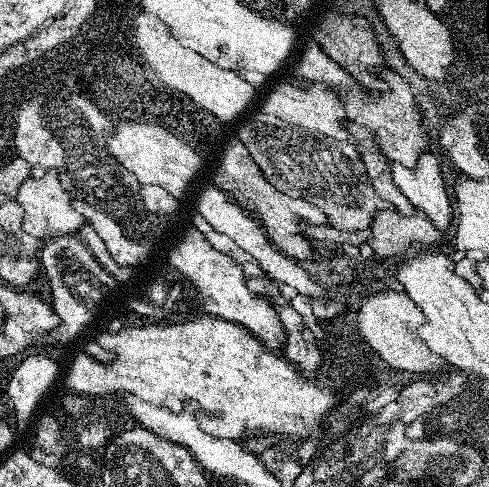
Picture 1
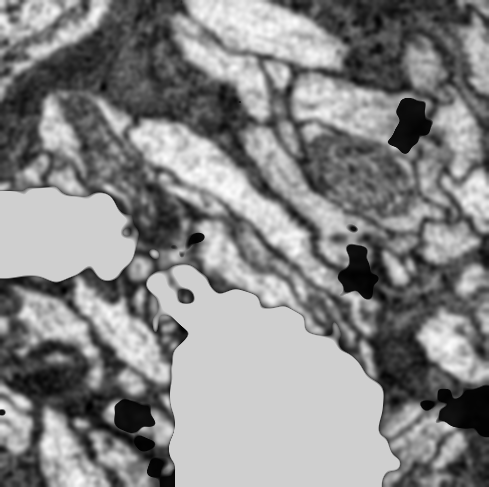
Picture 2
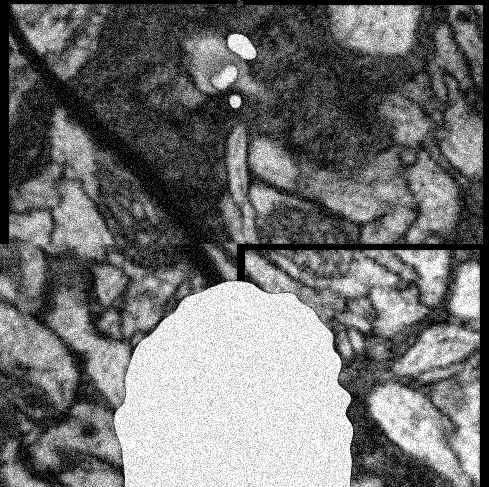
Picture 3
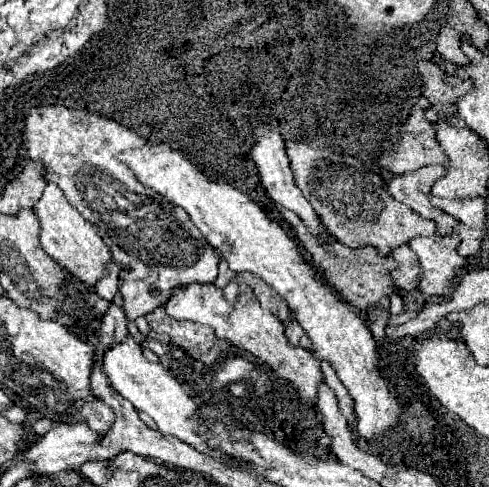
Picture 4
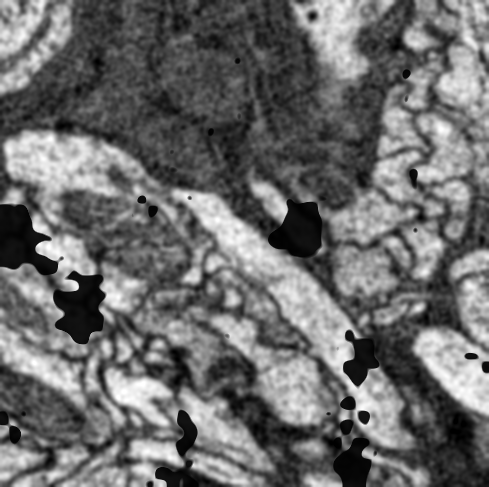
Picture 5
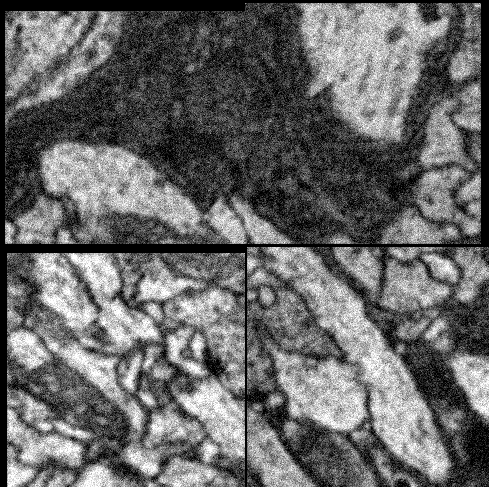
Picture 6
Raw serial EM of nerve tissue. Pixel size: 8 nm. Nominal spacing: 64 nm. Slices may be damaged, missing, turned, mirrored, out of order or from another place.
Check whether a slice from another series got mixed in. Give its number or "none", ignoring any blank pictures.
none

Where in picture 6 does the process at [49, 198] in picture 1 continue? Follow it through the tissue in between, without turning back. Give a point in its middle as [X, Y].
[97, 268]

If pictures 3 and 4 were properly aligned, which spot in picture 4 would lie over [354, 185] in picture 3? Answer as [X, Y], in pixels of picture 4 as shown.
[377, 133]

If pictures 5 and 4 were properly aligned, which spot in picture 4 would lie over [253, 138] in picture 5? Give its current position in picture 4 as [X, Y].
[285, 143]

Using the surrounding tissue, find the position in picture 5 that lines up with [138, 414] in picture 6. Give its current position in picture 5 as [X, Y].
[112, 421]

